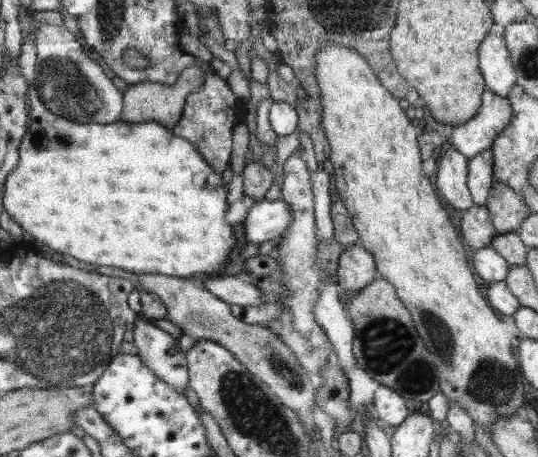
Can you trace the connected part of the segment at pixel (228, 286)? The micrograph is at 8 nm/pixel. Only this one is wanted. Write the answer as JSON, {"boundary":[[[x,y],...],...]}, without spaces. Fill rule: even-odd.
{"boundary":[[[237,275],[209,277],[205,279],[204,287],[229,305],[261,306],[265,304],[265,301],[260,299],[257,287],[250,283],[243,283],[243,279],[239,279]]]}

